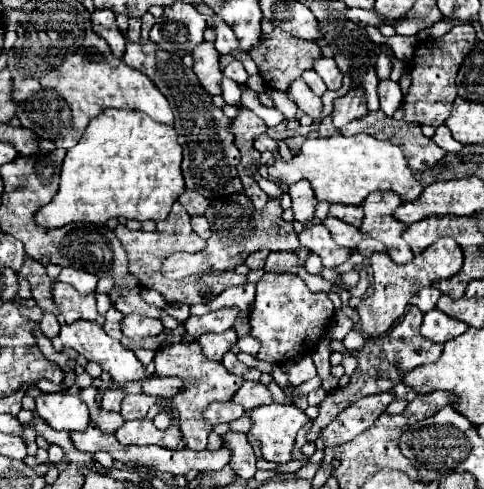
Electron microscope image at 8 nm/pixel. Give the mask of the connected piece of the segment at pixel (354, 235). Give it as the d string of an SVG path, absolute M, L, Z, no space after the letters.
M331 216L325 218L323 226L331 232L333 240L341 248L349 248L349 250L353 248L353 250L357 250L357 244L363 240L363 234L359 232L359 228L353 228L349 224L345 224L345 222L337 222L337 218L331 218Z

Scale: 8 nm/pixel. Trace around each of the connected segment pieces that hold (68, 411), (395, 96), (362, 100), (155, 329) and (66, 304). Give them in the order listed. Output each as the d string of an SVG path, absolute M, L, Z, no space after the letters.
M41 394L37 400L37 414L55 430L85 430L89 424L87 404L73 394Z
M381 80L379 82L379 102L381 102L381 110L387 116L393 116L395 110L403 102L403 94L401 94L399 84L393 80Z
M351 88L345 96L335 98L335 102L333 102L333 114L331 114L335 128L341 130L351 120L363 118L369 112L365 104L367 104L367 94L361 88Z
M127 314L121 322L121 328L123 328L123 336L131 340L143 340L163 332L163 324L159 320L141 314Z
M57 282L53 286L53 298L55 298L55 304L67 324L73 324L77 320L95 320L97 318L93 292L81 294L73 286Z

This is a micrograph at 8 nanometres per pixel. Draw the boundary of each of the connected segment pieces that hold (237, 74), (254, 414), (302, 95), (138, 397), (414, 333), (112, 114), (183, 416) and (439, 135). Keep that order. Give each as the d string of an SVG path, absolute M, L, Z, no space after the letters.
M233 60L233 62L223 70L223 74L225 74L227 78L231 78L233 82L237 82L237 84L245 84L245 82L247 82L245 66L243 66L239 60Z
M271 404L251 410L249 416L253 420L251 434L261 440L263 458L275 464L293 460L295 436L309 422L305 412L291 404Z
M297 78L287 92L289 92L291 100L299 106L299 110L303 110L303 112L305 112L307 116L311 116L311 118L319 118L321 108L323 108L321 98L315 96L315 94L311 92L311 88L309 88L301 78Z
M127 394L123 400L121 414L125 420L141 420L145 418L147 410L157 402L157 398L145 396L145 394Z
M415 306L409 308L409 312L405 314L405 318L393 328L389 330L389 334L385 336L377 336L377 338L367 338L365 346L361 350L353 350L349 354L353 354L357 360L359 360L359 366L357 370L353 372L351 376L351 382L349 382L349 390L347 388L337 388L337 392L331 392L327 394L327 400L323 400L319 404L319 416L313 420L313 426L307 434L307 440L313 442L319 432L341 412L345 410L347 406L351 406L353 402L357 402L359 398L365 398L365 396L371 396L371 394L381 394L381 392L389 392L393 390L401 380L403 376L421 366L421 364L427 364L427 362L435 362L439 360L441 356L441 346L437 342L431 342L423 336L419 336L419 326L421 326L421 320L423 320L423 312Z
M107 108L89 122L81 140L71 150L67 150L59 190L53 202L39 210L35 222L43 228L61 228L69 222L105 224L111 218L127 218L141 222L163 220L171 212L173 202L185 192L181 160L183 148L177 142L177 132L173 126L155 122L145 112Z
M197 342L173 344L173 346L165 346L165 348L157 350L155 366L157 366L159 376L179 376L187 382L187 390L179 392L169 402L179 410L179 422L177 424L179 424L183 436L185 436L187 448L191 448L191 450L207 448L207 436L211 434L213 426L209 422L205 422L203 410L213 402L229 402L235 396L235 392L241 388L243 378L227 372L221 362L207 360Z
M445 124L437 128L437 132L435 132L433 140L437 142L437 146L441 146L441 148L443 148L443 150L447 150L447 152L459 152L459 150L463 148L463 144L461 144L461 142L457 142L457 140L451 136L451 132L449 132L449 128L447 128Z

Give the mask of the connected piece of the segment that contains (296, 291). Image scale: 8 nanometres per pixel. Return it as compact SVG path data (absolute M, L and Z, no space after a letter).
M265 272L257 282L257 296L249 316L251 336L261 342L257 358L271 364L281 364L291 358L311 354L319 338L329 330L333 314L335 308L329 296L325 292L311 292L297 274Z

